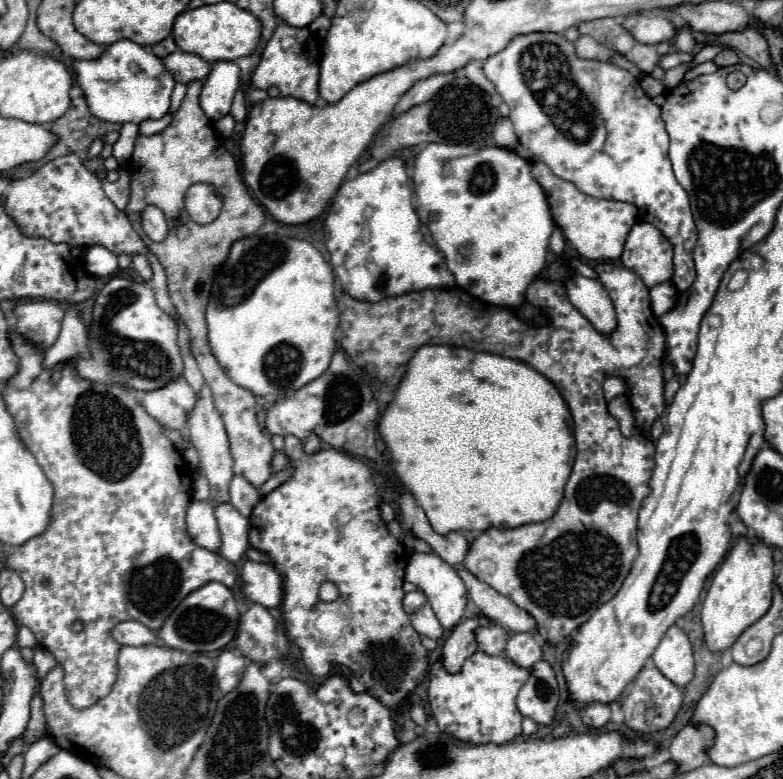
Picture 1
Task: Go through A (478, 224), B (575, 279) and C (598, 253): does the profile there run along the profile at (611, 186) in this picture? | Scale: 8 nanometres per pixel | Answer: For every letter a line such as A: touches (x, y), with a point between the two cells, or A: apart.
A: touches (522, 156)
B: apart
C: touches (584, 192)

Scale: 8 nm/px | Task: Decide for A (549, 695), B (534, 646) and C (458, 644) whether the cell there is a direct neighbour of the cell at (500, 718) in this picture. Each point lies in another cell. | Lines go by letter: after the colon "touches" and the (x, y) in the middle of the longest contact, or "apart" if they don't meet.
A: touches (518, 693)
B: touches (516, 663)
C: touches (462, 665)

